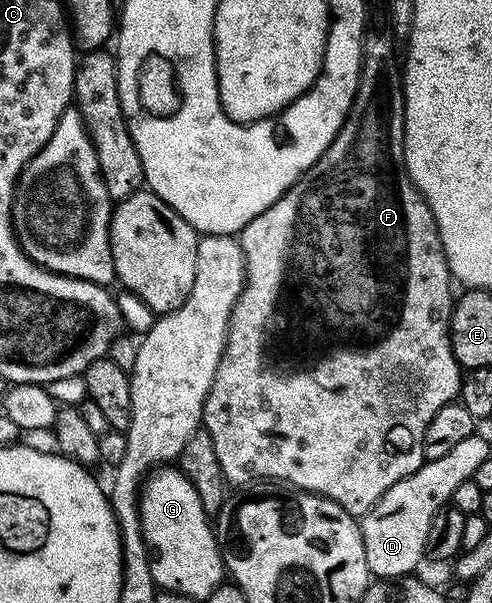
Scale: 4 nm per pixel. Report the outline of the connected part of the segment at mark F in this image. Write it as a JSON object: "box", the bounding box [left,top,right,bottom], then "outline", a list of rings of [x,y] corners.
{"box":[203,22,463,517],"outline":[[[370,22],[366,26],[355,101],[339,133],[311,169],[240,231],[239,242],[245,255],[245,288],[229,318],[229,339],[225,342],[215,381],[205,398],[203,416],[203,429],[211,433],[215,457],[219,457],[226,484],[244,485],[251,477],[280,481],[300,491],[327,497],[354,517],[364,517],[391,485],[399,485],[399,481],[411,477],[427,462],[423,453],[427,425],[431,425],[431,417],[445,403],[452,403],[460,396],[463,378],[463,368],[458,365],[449,340],[449,318],[455,302],[455,291],[449,288],[449,262],[429,204],[405,168],[405,89],[397,46],[398,40],[388,22]]]}

